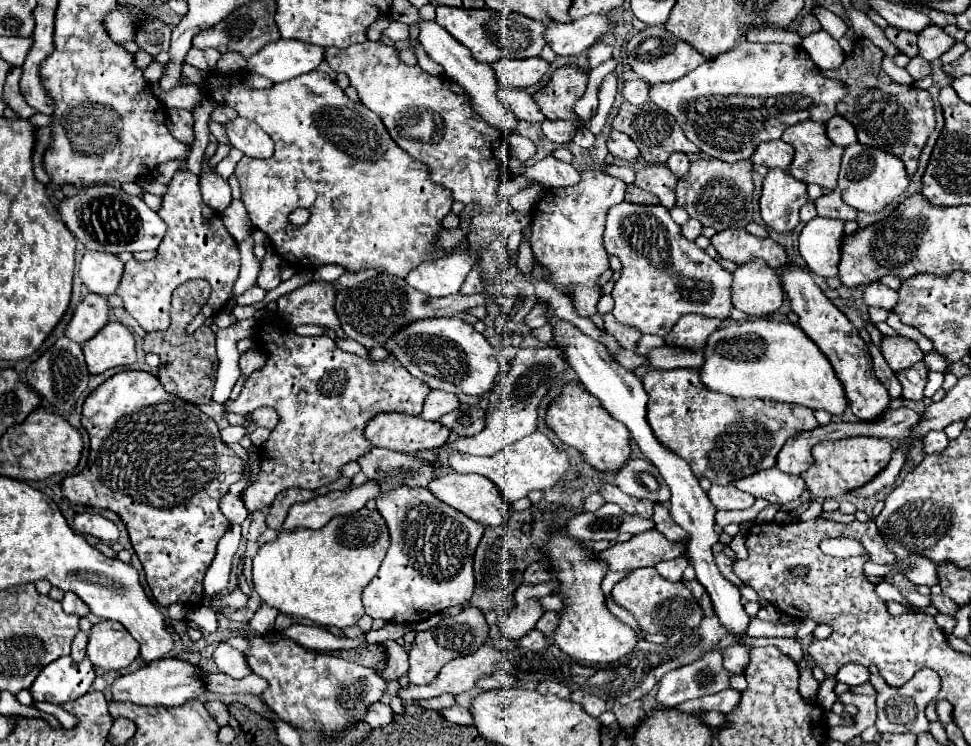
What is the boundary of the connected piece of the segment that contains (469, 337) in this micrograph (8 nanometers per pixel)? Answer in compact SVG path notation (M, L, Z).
M436 318L418 320L402 328L386 346L388 354L394 354L404 368L434 390L452 394L474 394L482 396L492 392L502 372L502 364L496 360L494 346L466 324L462 318Z

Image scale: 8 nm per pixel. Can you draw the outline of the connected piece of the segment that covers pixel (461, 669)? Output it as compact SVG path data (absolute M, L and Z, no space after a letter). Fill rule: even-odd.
M484 644L472 656L462 656L446 664L432 684L426 684L426 686L410 684L410 688L402 688L398 696L406 704L410 704L416 698L434 698L444 692L456 696L460 692L472 690L476 686L476 680L498 670L498 662L502 660L502 656L504 656L502 650Z

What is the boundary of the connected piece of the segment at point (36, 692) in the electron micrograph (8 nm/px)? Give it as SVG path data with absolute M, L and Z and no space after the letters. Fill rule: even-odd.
M64 656L40 672L30 688L30 694L38 702L66 704L84 696L90 690L94 678L96 672L88 658L74 662L70 656Z

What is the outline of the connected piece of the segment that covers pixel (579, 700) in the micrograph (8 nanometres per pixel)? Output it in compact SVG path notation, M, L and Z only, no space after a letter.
M572 692L570 700L574 700L576 704L580 704L584 708L584 712L588 712L590 716L598 718L604 710L606 710L606 702L594 694L588 694L588 692Z

